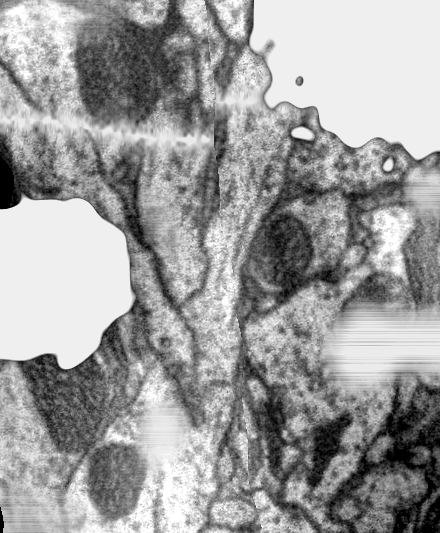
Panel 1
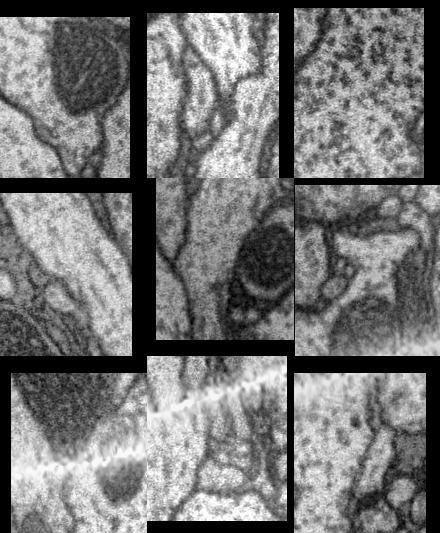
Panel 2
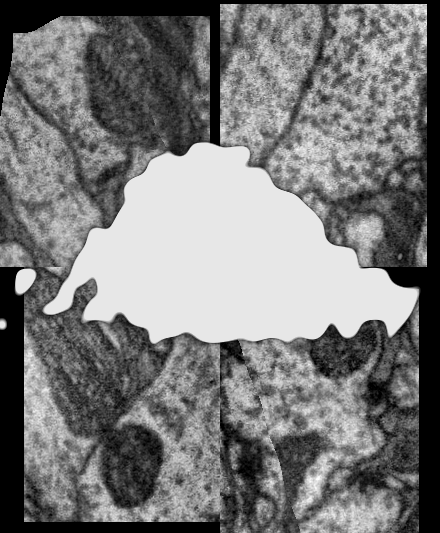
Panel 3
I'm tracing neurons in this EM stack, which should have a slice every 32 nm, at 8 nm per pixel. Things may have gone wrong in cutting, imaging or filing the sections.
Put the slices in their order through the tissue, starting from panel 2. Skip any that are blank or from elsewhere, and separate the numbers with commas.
2, 1, 3

